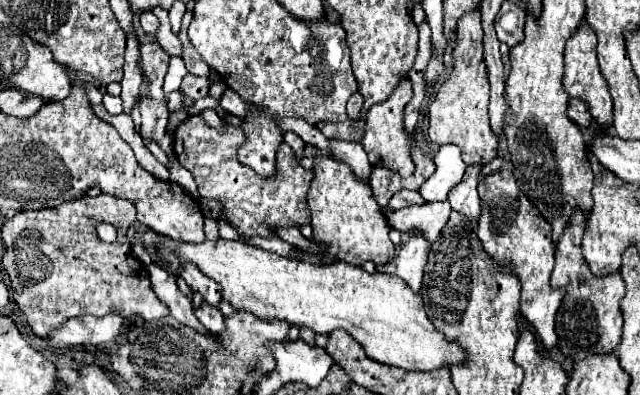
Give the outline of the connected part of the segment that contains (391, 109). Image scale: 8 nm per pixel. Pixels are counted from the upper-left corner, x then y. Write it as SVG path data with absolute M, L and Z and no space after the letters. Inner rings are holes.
M407 76L401 78L401 82L395 86L395 90L389 94L389 98L381 104L371 106L365 112L365 132L363 132L363 148L369 156L369 162L373 166L385 166L389 170L395 170L403 178L407 178L413 172L413 160L411 160L411 148L409 148L409 138L403 132L403 108L411 100L413 88L411 80Z

